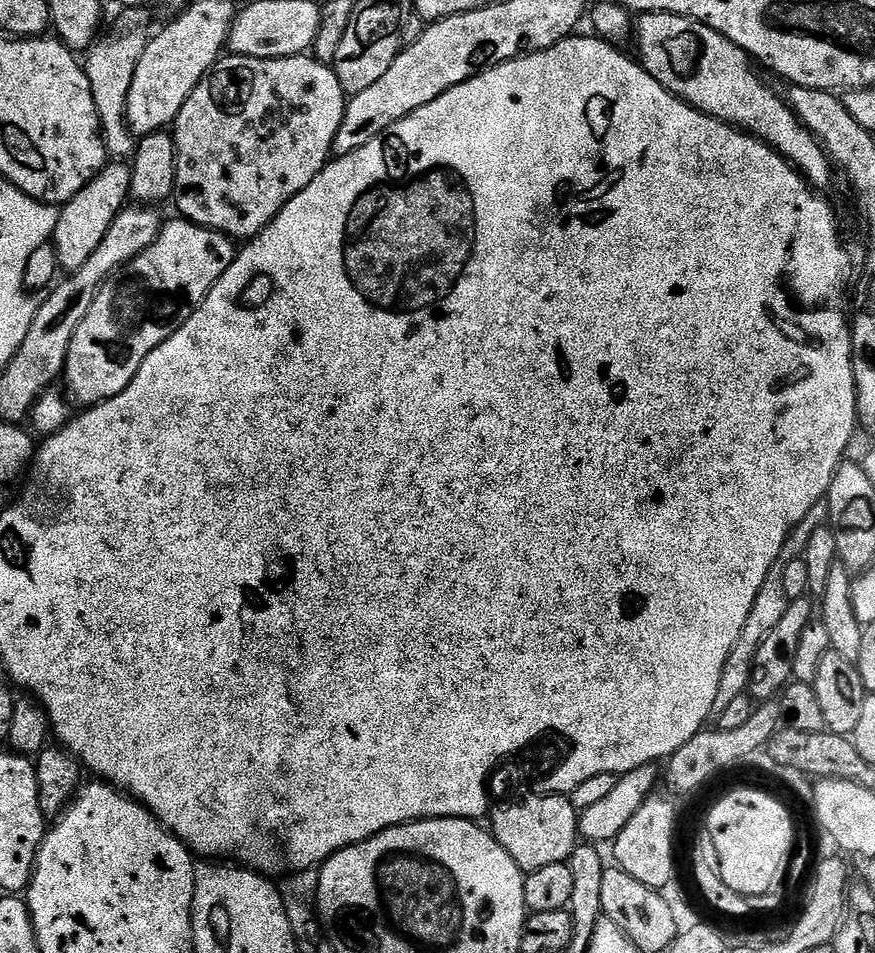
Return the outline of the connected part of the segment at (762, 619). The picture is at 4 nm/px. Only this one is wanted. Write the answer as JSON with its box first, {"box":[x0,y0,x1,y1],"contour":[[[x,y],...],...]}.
{"box":[711,498,828,720],"contour":[[[826,498],[819,500],[814,504],[814,509],[810,510],[810,514],[793,529],[793,532],[783,544],[782,554],[779,555],[779,558],[776,560],[776,566],[771,568],[770,574],[767,575],[767,581],[763,583],[762,588],[758,592],[754,609],[751,610],[750,616],[743,627],[743,632],[739,636],[739,640],[731,652],[730,658],[727,659],[726,666],[723,667],[722,681],[719,682],[718,686],[718,698],[714,700],[714,705],[711,710],[713,719],[718,720],[723,711],[730,706],[731,702],[734,702],[735,698],[745,695],[748,688],[749,672],[752,669],[752,665],[755,664],[757,648],[761,645],[762,639],[766,638],[767,634],[770,634],[770,632],[774,630],[775,625],[779,619],[782,618],[782,615],[784,615],[790,603],[784,594],[784,586],[782,586],[783,568],[788,562],[803,557],[806,546],[809,545],[811,535],[814,534],[814,531],[818,528],[827,525],[828,516],[828,500]]]}

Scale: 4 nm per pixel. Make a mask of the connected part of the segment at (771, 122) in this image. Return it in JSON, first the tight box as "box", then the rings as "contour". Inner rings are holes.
{"box":[634,12,834,190],"contour":[[[669,12],[643,13],[634,24],[634,44],[635,40],[640,51],[638,63],[673,96],[679,96],[715,120],[763,140],[780,153],[813,189],[824,190],[831,182],[834,168],[820,141],[801,124],[787,99],[781,93],[779,96],[752,69],[754,64],[748,53],[734,46],[734,42],[702,22]]]}

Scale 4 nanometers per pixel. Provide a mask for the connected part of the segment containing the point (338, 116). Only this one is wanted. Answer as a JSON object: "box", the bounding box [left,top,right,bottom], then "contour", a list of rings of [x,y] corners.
{"box":[171,55,346,242],"contour":[[[225,55],[217,60],[211,72],[202,78],[202,82],[186,98],[186,106],[178,114],[174,127],[171,129],[172,141],[176,147],[176,191],[174,193],[174,205],[183,219],[191,224],[197,224],[203,228],[209,228],[215,232],[221,232],[233,242],[247,242],[260,233],[271,220],[279,214],[310,182],[314,182],[316,175],[321,172],[325,164],[329,163],[332,156],[332,143],[338,134],[338,130],[344,121],[344,105],[346,93],[342,82],[338,82],[335,67],[318,62],[311,55],[287,56],[286,58],[274,58],[263,60],[262,58],[250,58],[249,56]]]}

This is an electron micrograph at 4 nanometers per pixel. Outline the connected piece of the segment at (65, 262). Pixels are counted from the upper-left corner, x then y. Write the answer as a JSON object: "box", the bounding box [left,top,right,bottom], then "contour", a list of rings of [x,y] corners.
{"box":[50,162,131,273],"contour":[[[109,162],[90,183],[82,186],[82,190],[78,190],[78,194],[74,194],[74,198],[70,198],[62,205],[58,226],[50,243],[56,250],[57,265],[65,273],[78,271],[90,259],[90,254],[98,250],[102,238],[106,238],[106,230],[110,230],[110,222],[114,222],[116,215],[124,211],[131,195],[131,167],[124,162]]]}

